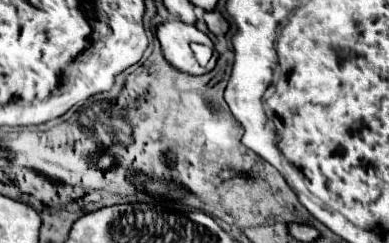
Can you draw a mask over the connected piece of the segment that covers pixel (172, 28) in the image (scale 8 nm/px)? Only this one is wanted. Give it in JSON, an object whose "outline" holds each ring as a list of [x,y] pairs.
{"outline":[[[167,20],[157,26],[157,38],[161,42],[161,50],[163,50],[165,60],[173,68],[193,74],[193,76],[207,72],[207,68],[197,64],[197,60],[189,48],[191,42],[203,42],[203,44],[211,46],[211,40],[207,34],[199,32],[191,24],[185,24],[179,20]]]}

